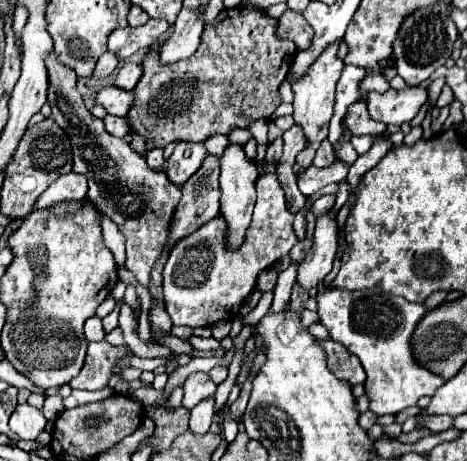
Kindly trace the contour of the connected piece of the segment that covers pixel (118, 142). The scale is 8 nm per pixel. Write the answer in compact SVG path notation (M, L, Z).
M55 55L47 57L49 71L49 103L53 107L55 123L65 129L71 139L73 149L73 171L83 173L89 179L87 197L103 211L109 219L113 219L121 233L127 239L127 269L135 275L135 279L149 289L153 265L163 257L169 237L171 219L175 207L179 203L181 191L173 185L163 171L153 171L147 167L145 159L139 157L127 143L127 139L113 137L105 131L103 119L91 115L85 107L81 95L75 89L77 75L61 65Z

